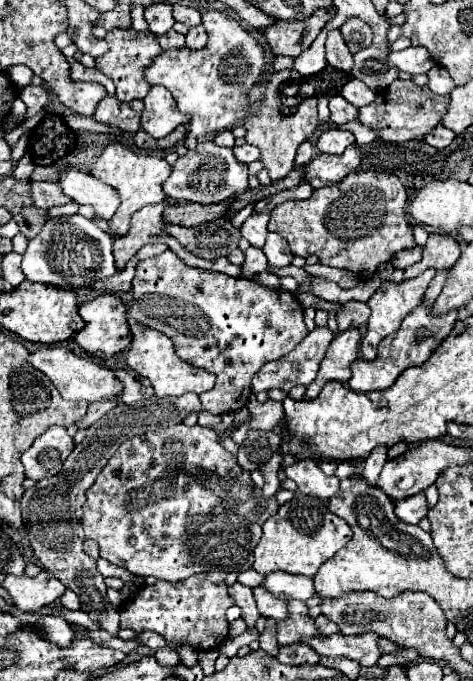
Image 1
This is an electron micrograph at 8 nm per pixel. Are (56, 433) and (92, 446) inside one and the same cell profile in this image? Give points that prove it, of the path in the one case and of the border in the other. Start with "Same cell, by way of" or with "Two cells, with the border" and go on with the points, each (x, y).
Two cells, with the border (36, 481), (51, 478), (58, 474), (58, 472), (61, 472), (66, 458), (70, 455), (75, 445)

